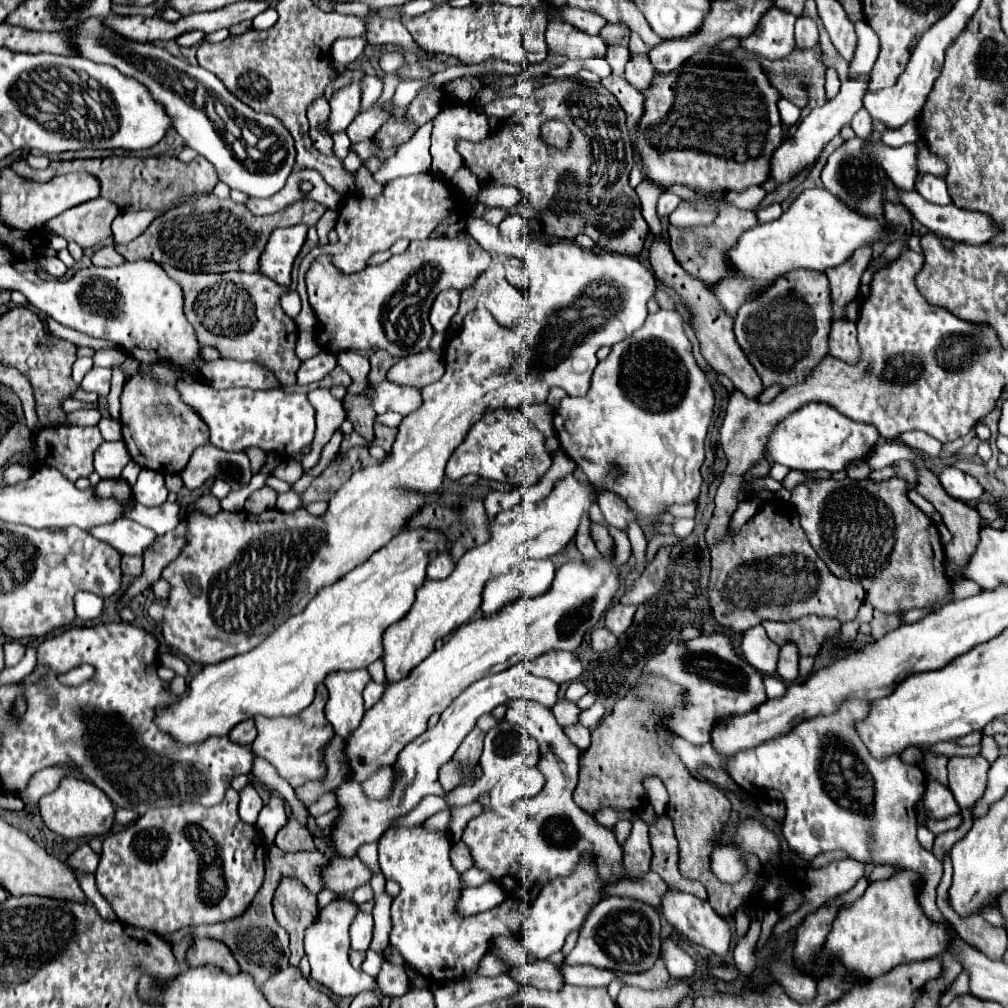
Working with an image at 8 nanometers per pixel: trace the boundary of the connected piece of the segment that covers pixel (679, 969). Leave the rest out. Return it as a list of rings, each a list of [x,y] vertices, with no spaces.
[[[666,941],[662,945],[662,957],[664,957],[666,969],[670,971],[672,977],[684,979],[684,977],[692,977],[694,975],[694,961],[692,961],[692,957],[686,955],[676,943]]]

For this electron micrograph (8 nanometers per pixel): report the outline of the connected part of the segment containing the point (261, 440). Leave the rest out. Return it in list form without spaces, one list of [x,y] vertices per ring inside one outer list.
[[[162,363],[150,365],[148,367],[148,375],[142,373],[142,367],[138,367],[138,371],[134,375],[140,377],[148,377],[150,381],[158,383],[158,385],[172,385],[176,387],[176,391],[180,391],[180,399],[192,407],[200,419],[204,419],[204,423],[208,423],[210,429],[210,443],[214,447],[220,447],[224,451],[246,451],[248,447],[260,447],[264,453],[276,453],[282,461],[302,461],[302,451],[304,447],[308,447],[312,443],[314,437],[314,415],[316,411],[312,409],[312,405],[308,403],[306,395],[300,393],[286,393],[286,391],[254,391],[254,389],[224,389],[224,391],[216,391],[204,383],[192,383],[192,381],[184,381],[176,371],[164,367]]]

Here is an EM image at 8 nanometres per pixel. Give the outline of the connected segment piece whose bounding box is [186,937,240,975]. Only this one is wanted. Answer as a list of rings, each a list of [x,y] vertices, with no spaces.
[[[208,937],[196,939],[192,943],[192,947],[186,953],[186,961],[190,967],[212,963],[212,965],[218,965],[218,967],[230,971],[230,975],[236,975],[240,971],[232,951],[224,943],[220,943],[216,939],[208,939]]]

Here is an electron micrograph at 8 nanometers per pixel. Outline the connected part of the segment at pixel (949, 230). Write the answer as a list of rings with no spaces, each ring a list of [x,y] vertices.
[[[898,189],[898,199],[932,233],[938,233],[938,235],[944,235],[944,237],[950,237],[950,239],[956,239],[956,241],[968,243],[968,245],[984,245],[994,235],[998,235],[996,223],[992,223],[992,219],[988,215],[982,215],[982,213],[976,213],[976,211],[964,211],[964,209],[958,209],[956,205],[952,205],[952,203],[950,205],[932,205],[922,195],[918,195],[916,191]]]

